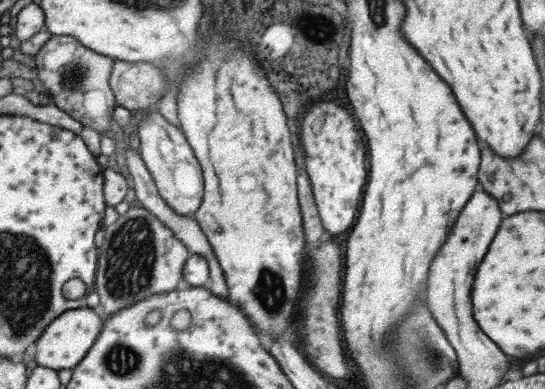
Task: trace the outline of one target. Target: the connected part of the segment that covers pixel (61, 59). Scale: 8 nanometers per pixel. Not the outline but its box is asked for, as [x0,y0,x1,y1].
[35,35,116,135]

